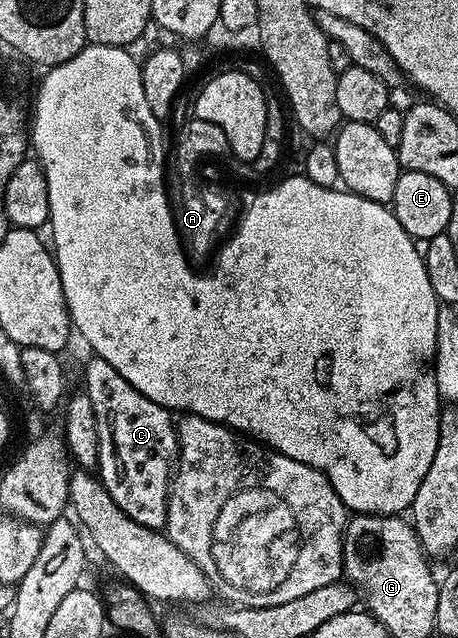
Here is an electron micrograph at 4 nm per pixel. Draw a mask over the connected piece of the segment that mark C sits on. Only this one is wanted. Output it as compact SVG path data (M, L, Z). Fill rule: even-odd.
M88 357L87 367L83 370L82 389L89 396L89 404L93 404L93 416L97 416L97 440L99 441L99 464L97 477L106 488L108 496L136 522L150 530L162 531L167 525L167 492L171 488L173 477L173 459L179 449L177 426L173 421L172 411L149 400L113 364L104 358Z

